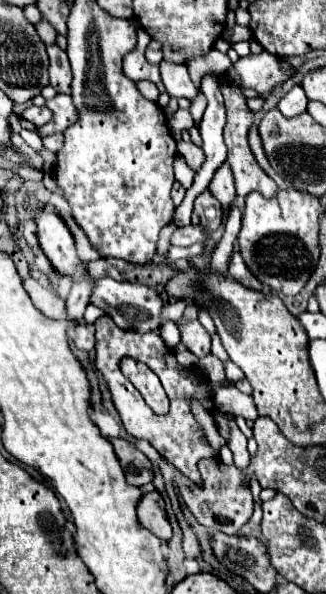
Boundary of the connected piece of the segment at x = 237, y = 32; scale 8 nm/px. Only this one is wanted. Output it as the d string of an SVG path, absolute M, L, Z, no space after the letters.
M235 25L231 29L231 33L223 33L223 37L229 37L229 43L237 43L237 41L249 41L251 39L251 31L247 27L241 27L241 25Z

